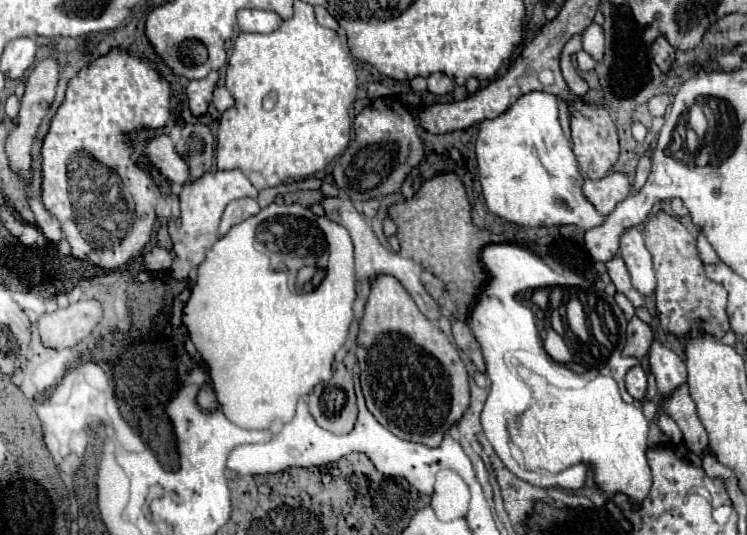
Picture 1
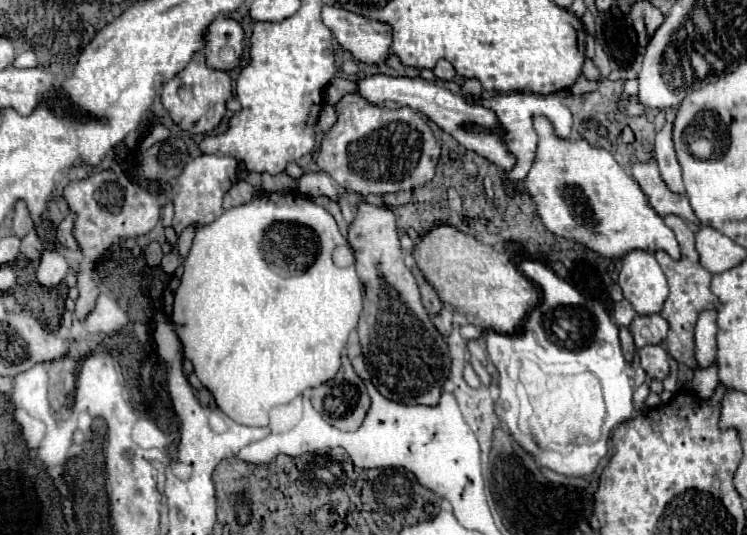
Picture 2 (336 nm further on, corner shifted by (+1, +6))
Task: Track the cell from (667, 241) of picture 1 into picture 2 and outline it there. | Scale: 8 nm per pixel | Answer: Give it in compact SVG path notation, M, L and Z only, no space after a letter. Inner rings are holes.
M666 216L664 222L676 232L676 238L680 242L680 250L682 250L682 260L674 262L668 254L654 254L666 280L668 280L668 286L670 286L670 294L666 298L666 304L660 312L662 318L668 320L670 324L670 332L668 332L668 340L666 340L666 348L670 352L670 356L680 362L680 364L686 364L688 368L696 370L698 364L696 364L696 356L694 356L694 326L696 326L696 318L700 312L704 310L714 310L718 308L718 298L710 292L710 280L712 280L712 274L700 266L698 262L698 252L696 252L696 246L694 246L694 232L686 226L686 222L678 216Z

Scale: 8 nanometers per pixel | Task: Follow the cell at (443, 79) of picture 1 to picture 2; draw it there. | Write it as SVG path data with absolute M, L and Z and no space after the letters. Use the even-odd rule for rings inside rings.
M440 60L440 62L434 66L432 72L434 72L436 78L440 78L440 80L452 80L452 78L456 76L454 66L452 66L448 60Z

